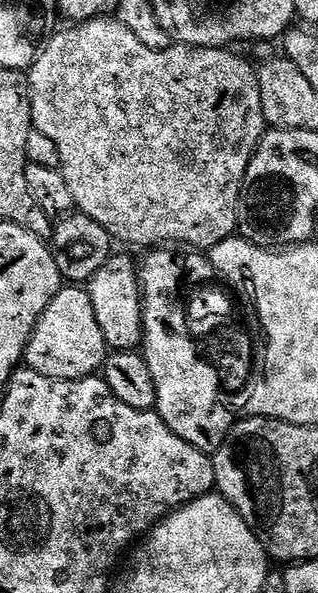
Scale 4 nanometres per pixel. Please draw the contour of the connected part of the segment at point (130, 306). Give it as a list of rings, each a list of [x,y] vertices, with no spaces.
[[[112,254],[89,282],[94,311],[108,346],[118,352],[138,350],[144,342],[146,286],[139,279],[137,265],[127,255]]]

